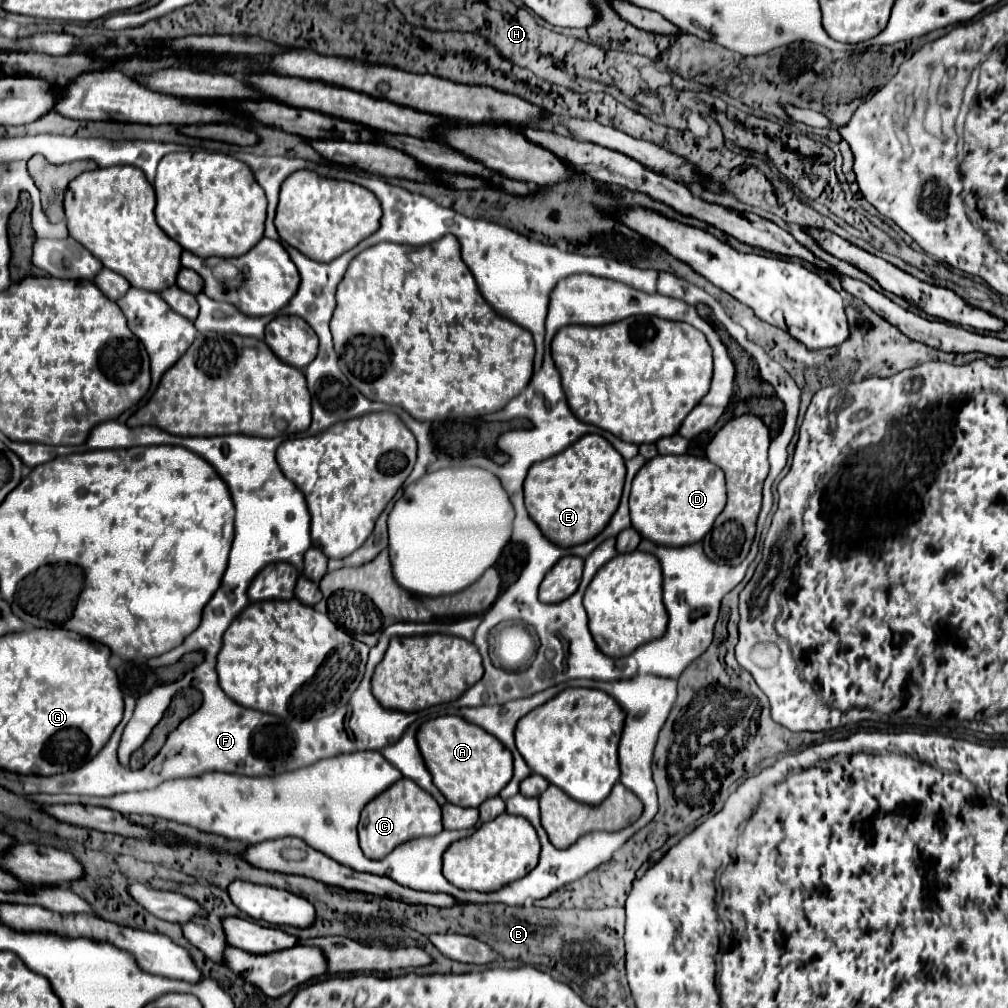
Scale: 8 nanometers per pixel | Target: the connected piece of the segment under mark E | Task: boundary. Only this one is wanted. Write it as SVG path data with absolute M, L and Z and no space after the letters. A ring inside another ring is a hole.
M585 435L563 453L529 469L525 479L525 507L541 533L561 545L573 547L601 533L617 511L625 481L625 459L601 435Z

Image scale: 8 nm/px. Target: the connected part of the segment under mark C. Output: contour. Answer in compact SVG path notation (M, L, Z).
M403 777L365 805L359 821L359 845L369 859L383 859L399 843L423 835L437 835L441 831L443 825L439 803L417 783Z

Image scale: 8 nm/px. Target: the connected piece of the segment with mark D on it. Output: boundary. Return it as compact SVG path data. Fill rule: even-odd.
M657 455L649 459L633 479L629 509L631 523L641 537L669 547L701 541L713 527L727 501L725 475L707 457Z

